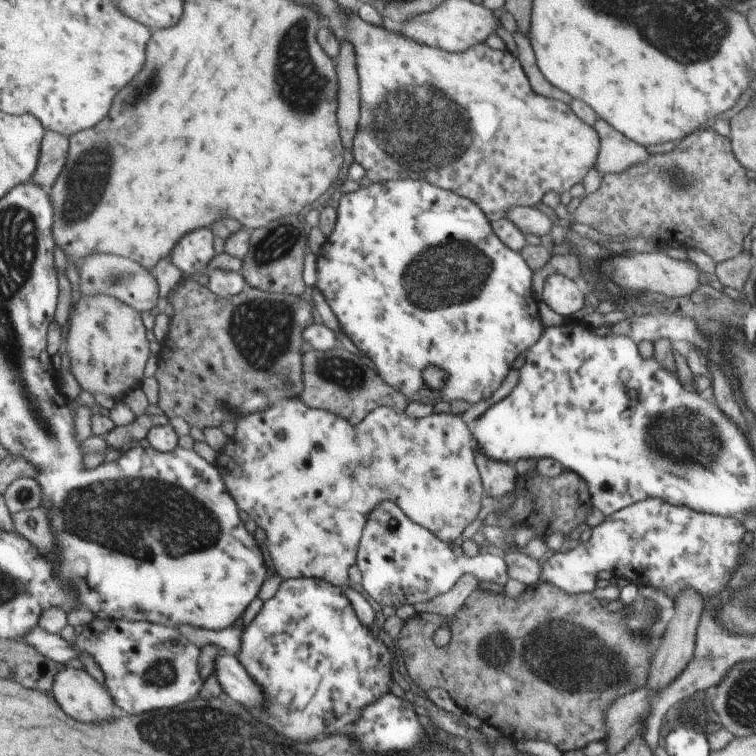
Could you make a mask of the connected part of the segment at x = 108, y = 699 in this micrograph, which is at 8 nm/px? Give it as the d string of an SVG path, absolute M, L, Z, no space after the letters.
M69 664L55 676L50 695L79 721L101 724L120 718L116 701L104 684L97 682L83 668L73 668Z

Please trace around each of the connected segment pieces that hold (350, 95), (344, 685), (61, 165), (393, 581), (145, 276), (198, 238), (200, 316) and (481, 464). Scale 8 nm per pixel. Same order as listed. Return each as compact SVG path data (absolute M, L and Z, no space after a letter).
M339 40L337 54L337 80L341 84L340 136L341 146L352 149L355 140L357 123L359 122L359 77L355 72L355 46L350 42Z
M318 578L285 579L275 594L263 601L254 618L241 632L241 648L235 656L237 664L245 668L249 678L257 684L263 706L259 710L245 708L255 714L261 724L291 742L312 743L343 731L355 724L369 704L389 694L389 654L385 650L385 637L373 636L356 616L344 589Z
M47 130L45 142L41 144L40 163L37 164L38 170L33 174L31 182L51 190L68 162L70 148L70 137Z
M389 500L374 509L359 540L355 566L361 574L361 587L369 598L383 608L424 603L455 586L461 575L473 574L478 582L502 585L508 579L508 566L501 557L491 552L474 557L455 556L445 546L445 541L409 520Z
M93 252L91 256L85 258L81 272L78 272L80 278L80 292L85 296L97 296L97 294L109 294L119 298L121 302L129 304L140 313L155 311L160 305L158 296L158 284L150 270L143 268L139 262L122 256L111 256L103 252Z
M197 228L181 236L168 257L182 276L195 277L211 263L213 256L212 232L208 228Z
M183 280L183 283L176 287L173 292L166 295L167 302L173 307L174 313L171 319L171 332L169 334L169 344L165 344L165 360L159 359L158 371L154 372L154 377L158 380L157 388L157 406L163 411L168 419L181 417L189 427L203 430L206 426L219 427L222 422L237 422L238 418L245 414L253 414L253 412L265 412L265 408L269 408L271 404L275 404L277 400L298 399L301 392L305 392L304 386L304 356L305 356L305 340L303 340L303 329L313 322L311 316L310 302L299 296L289 296L275 292L265 292L256 287L244 286L241 292L225 297L225 300L217 300L213 304L205 304L205 287L200 286L197 280Z
M475 452L475 463L485 496L498 500L514 490L516 473L513 464L491 460L481 452Z

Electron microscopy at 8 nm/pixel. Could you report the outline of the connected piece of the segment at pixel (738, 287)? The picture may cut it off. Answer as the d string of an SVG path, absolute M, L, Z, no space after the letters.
M742 252L732 260L726 260L723 263L716 262L714 274L724 287L732 289L738 295L745 286L752 263L753 259Z

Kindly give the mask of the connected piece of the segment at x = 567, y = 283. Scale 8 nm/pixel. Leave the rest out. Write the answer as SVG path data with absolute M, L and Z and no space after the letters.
M559 274L546 275L542 285L540 301L563 318L583 308L583 294L569 278Z

